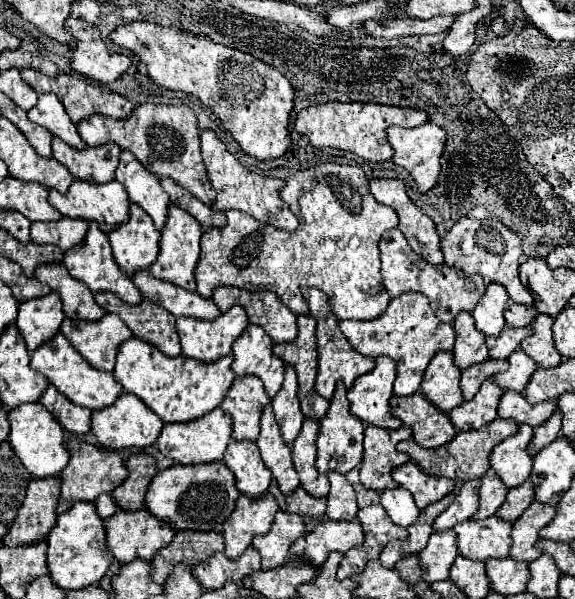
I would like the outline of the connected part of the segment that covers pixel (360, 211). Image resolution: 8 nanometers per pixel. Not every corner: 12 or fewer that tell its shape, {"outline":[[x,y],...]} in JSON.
{"outline":[[315,165],[281,189],[293,233],[227,211],[203,233],[197,293],[231,285],[337,321],[389,305],[379,239],[399,219],[363,169]]}

